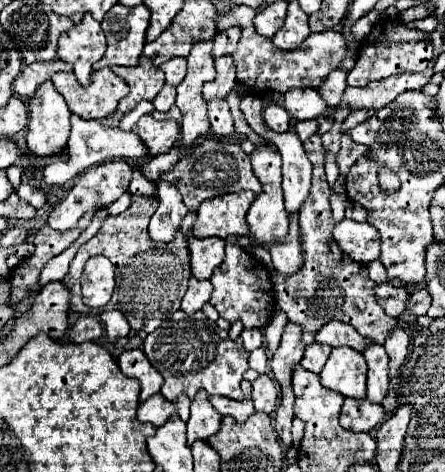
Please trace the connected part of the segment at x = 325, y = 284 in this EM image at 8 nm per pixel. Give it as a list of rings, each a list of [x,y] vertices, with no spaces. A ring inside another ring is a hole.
[[[310,136],[304,142],[304,150],[314,166],[310,194],[300,208],[300,242],[304,244],[304,264],[300,266],[300,272],[296,272],[296,276],[280,276],[280,272],[274,274],[278,308],[288,314],[288,320],[298,320],[298,324],[304,328],[304,344],[312,344],[316,332],[330,320],[348,322],[358,328],[360,334],[372,336],[376,344],[384,344],[388,332],[396,328],[396,318],[390,318],[376,302],[376,284],[370,280],[366,264],[356,264],[334,242],[332,231],[335,220],[330,210],[330,186],[324,174],[324,148],[320,136]]]

